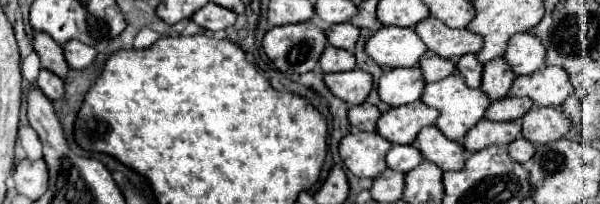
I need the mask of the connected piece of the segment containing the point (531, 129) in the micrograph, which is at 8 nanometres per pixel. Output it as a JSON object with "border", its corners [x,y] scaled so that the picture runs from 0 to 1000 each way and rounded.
{"border":[[[898,525],[875,554],[868,583],[872,603],[872,672],[885,701],[918,701],[945,662],[952,642],[955,603],[948,564],[935,544],[935,525]]]}

